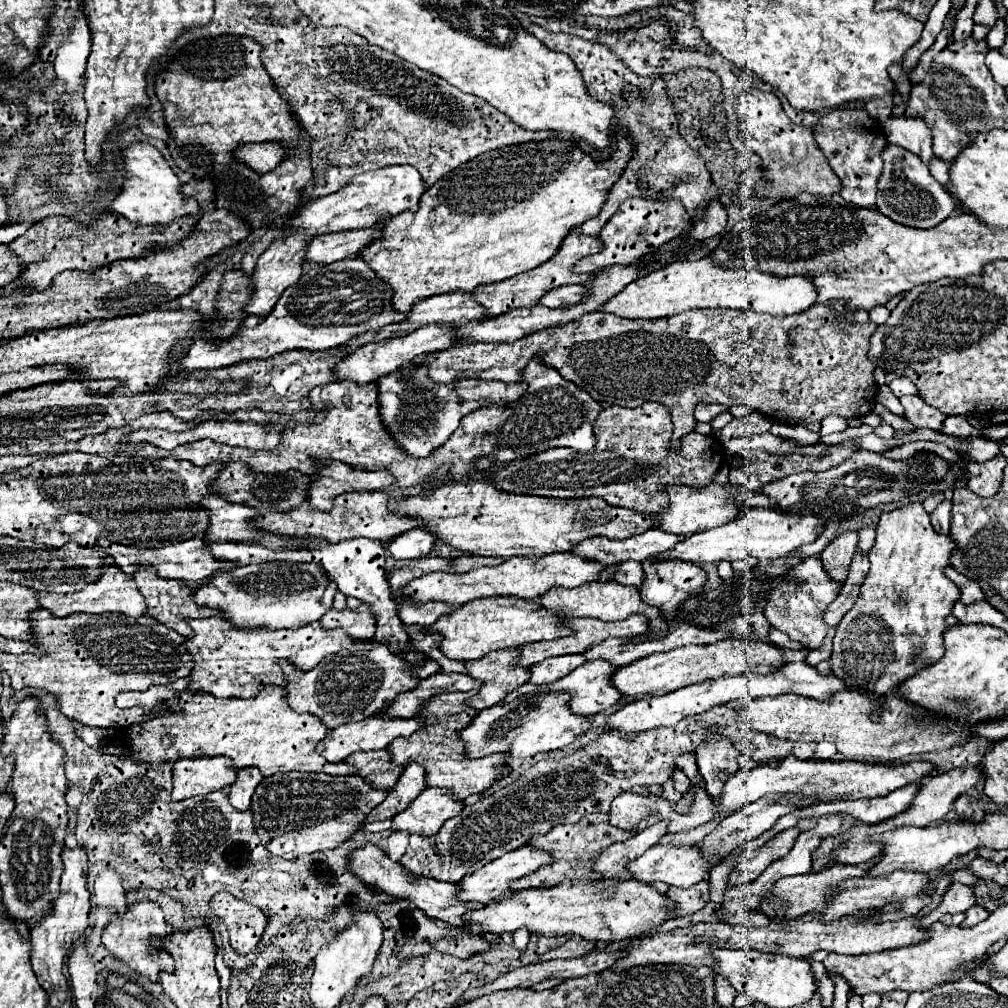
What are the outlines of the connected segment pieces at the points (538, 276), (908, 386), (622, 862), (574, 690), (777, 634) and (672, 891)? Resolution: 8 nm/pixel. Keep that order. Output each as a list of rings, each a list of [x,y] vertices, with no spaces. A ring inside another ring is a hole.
[[[568,233],[568,237],[564,237],[562,245],[560,245],[560,251],[556,251],[556,255],[552,259],[548,259],[544,265],[536,267],[536,269],[530,269],[526,273],[520,273],[516,277],[510,277],[510,279],[504,279],[500,283],[488,283],[488,285],[478,285],[472,295],[480,301],[480,305],[484,305],[488,317],[492,315],[498,315],[498,313],[508,313],[516,307],[534,307],[538,303],[538,299],[554,289],[554,287],[560,287],[560,285],[572,285],[572,283],[584,283],[592,277],[592,273],[584,273],[584,275],[578,275],[572,271],[574,263],[582,257],[588,257],[592,253],[598,253],[600,251],[600,241],[598,237],[588,237],[588,235],[574,235],[574,233]]]
[[[906,377],[894,379],[888,387],[892,389],[892,393],[894,393],[896,397],[902,397],[902,395],[916,395],[916,385],[912,385],[912,381],[908,381]]]
[[[660,821],[636,835],[632,835],[628,841],[624,843],[616,843],[610,845],[608,849],[604,849],[604,853],[600,853],[600,857],[596,857],[596,861],[592,863],[592,871],[600,873],[602,879],[626,879],[630,877],[626,871],[626,863],[634,861],[636,857],[640,857],[640,853],[648,851],[652,845],[656,845],[660,841],[660,837],[666,831],[668,821]]]
[[[586,661],[584,665],[580,665],[578,669],[574,669],[568,677],[552,683],[552,685],[532,685],[532,683],[524,683],[520,685],[520,689],[514,689],[512,693],[508,693],[504,697],[504,703],[520,697],[520,695],[534,695],[534,693],[558,693],[558,691],[564,691],[564,693],[570,693],[570,709],[572,713],[576,715],[596,715],[600,711],[606,711],[608,707],[612,707],[614,703],[618,703],[618,699],[622,697],[610,683],[610,675],[616,671],[614,665],[610,665],[608,661]]]
[[[770,629],[768,639],[770,639],[774,645],[780,645],[782,649],[802,649],[802,645],[800,645],[800,643],[790,641],[790,639],[788,639],[788,635],[786,635],[786,633],[782,633],[782,631],[778,631],[778,629]]]
[[[704,879],[690,889],[670,887],[668,897],[676,903],[676,917],[692,915],[710,901],[710,879]]]

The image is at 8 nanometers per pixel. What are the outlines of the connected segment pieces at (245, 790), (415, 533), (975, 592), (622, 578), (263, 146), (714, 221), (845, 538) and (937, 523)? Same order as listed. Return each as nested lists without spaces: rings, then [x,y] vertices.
[[[246,767],[246,769],[240,769],[236,773],[236,781],[232,783],[230,787],[230,793],[228,793],[228,799],[230,799],[230,805],[238,811],[246,811],[250,807],[250,799],[252,799],[252,793],[256,789],[256,785],[262,781],[262,773],[256,769],[256,767]]]
[[[410,529],[400,533],[388,543],[388,553],[394,559],[416,559],[428,555],[436,545],[436,537],[432,533],[426,533],[424,529]]]
[[[952,567],[946,569],[946,575],[948,575],[950,581],[954,581],[956,587],[960,589],[960,593],[962,593],[960,601],[962,601],[964,605],[972,605],[974,601],[982,601],[982,599],[984,599],[984,593],[982,593],[982,589],[978,587],[976,581],[972,581],[972,579],[968,579],[968,577],[956,573]]]
[[[624,561],[618,565],[618,571],[614,573],[614,581],[620,585],[636,587],[640,589],[644,583],[644,571],[638,561]]]
[[[256,143],[256,145],[244,145],[236,149],[238,161],[246,163],[258,173],[268,173],[274,169],[282,159],[282,149],[278,143]]]
[[[712,201],[706,209],[704,221],[696,221],[690,235],[692,235],[692,239],[704,241],[704,239],[710,239],[710,237],[722,233],[724,227],[726,227],[726,209],[718,201]]]
[[[846,531],[832,539],[828,547],[822,551],[822,561],[824,567],[828,569],[828,575],[836,581],[844,581],[850,569],[852,555],[858,545],[858,533],[856,531]]]
[[[942,501],[932,511],[932,525],[938,533],[948,533],[948,529],[950,529],[950,511],[952,511],[952,501]]]

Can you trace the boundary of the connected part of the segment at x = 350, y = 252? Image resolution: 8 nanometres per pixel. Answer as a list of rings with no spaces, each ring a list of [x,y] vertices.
[[[380,227],[354,229],[348,233],[332,233],[324,237],[312,237],[308,243],[306,261],[312,263],[334,263],[346,257],[356,257],[374,237],[380,237]]]

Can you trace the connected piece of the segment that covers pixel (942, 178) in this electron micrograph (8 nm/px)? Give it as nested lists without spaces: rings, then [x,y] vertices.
[[[936,159],[934,163],[932,163],[932,167],[930,167],[930,173],[940,181],[940,185],[948,185],[948,181],[950,181],[950,173],[948,173],[948,167],[946,167],[946,163],[944,161],[940,161],[940,159]]]

